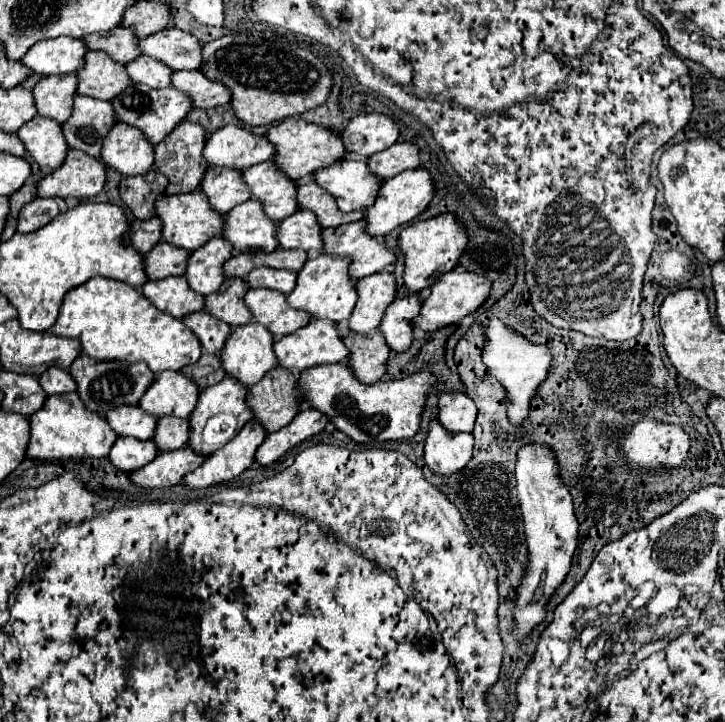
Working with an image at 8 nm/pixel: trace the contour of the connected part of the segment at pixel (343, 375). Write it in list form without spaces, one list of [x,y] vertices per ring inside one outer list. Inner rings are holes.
[[[328,363],[302,371],[298,387],[306,395],[306,405],[326,413],[330,421],[354,441],[366,443],[366,441],[396,441],[396,439],[402,441],[414,437],[420,429],[420,419],[426,407],[428,393],[438,381],[440,377],[428,371],[418,371],[408,375],[406,379],[378,381],[366,385],[354,377],[352,369],[346,363],[332,363],[332,365]]]

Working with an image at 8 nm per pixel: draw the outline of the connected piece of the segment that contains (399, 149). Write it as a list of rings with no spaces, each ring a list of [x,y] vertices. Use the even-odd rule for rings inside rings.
[[[398,141],[386,151],[380,151],[370,157],[368,167],[380,175],[382,179],[390,179],[406,169],[416,169],[420,167],[420,157],[418,157],[418,147],[408,141]]]

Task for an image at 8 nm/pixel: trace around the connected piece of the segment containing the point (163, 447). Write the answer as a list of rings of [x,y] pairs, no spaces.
[[[164,417],[158,421],[154,441],[160,451],[174,451],[188,443],[190,421],[178,417]]]

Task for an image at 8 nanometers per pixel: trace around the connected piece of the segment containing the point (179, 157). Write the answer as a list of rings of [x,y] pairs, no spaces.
[[[184,121],[160,145],[156,145],[156,167],[160,173],[164,173],[168,177],[168,181],[170,181],[168,187],[176,187],[176,189],[166,187],[166,195],[188,193],[188,191],[196,191],[200,187],[200,181],[208,169],[208,163],[204,161],[204,155],[202,155],[204,139],[206,139],[206,133],[200,123]]]

